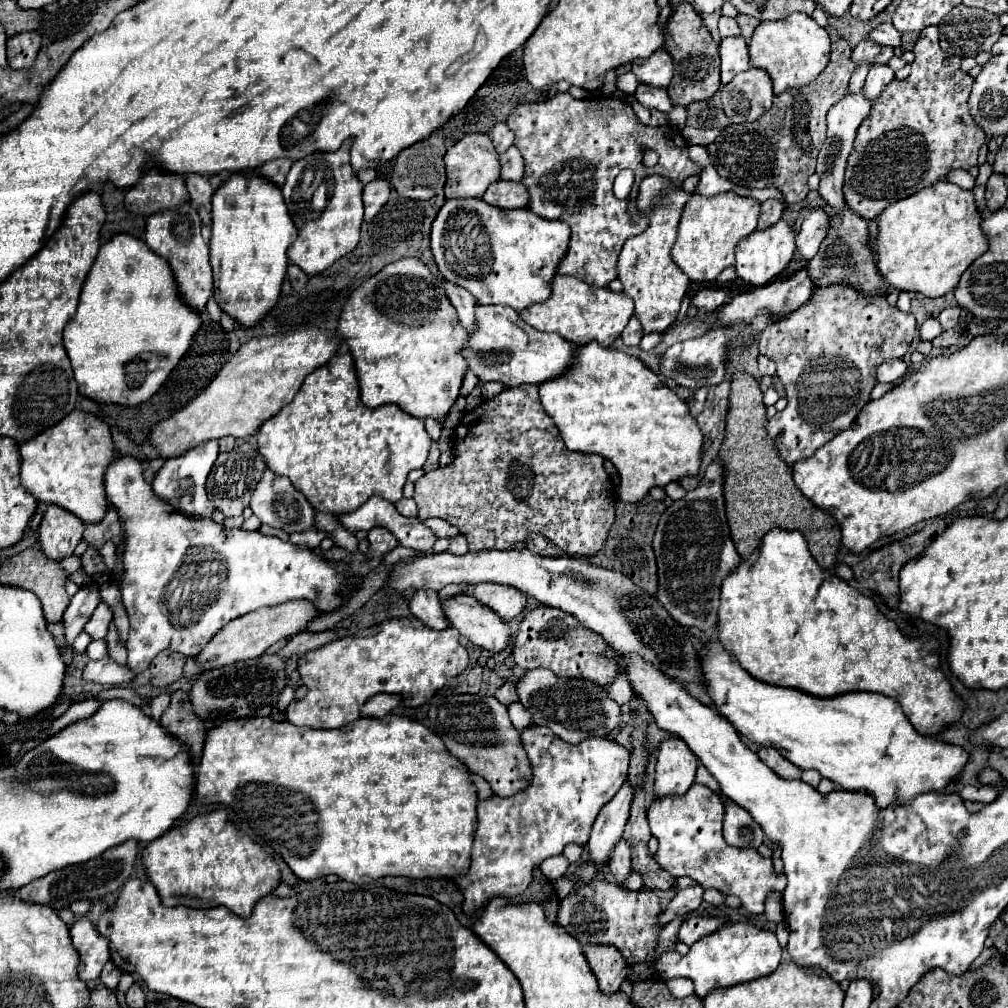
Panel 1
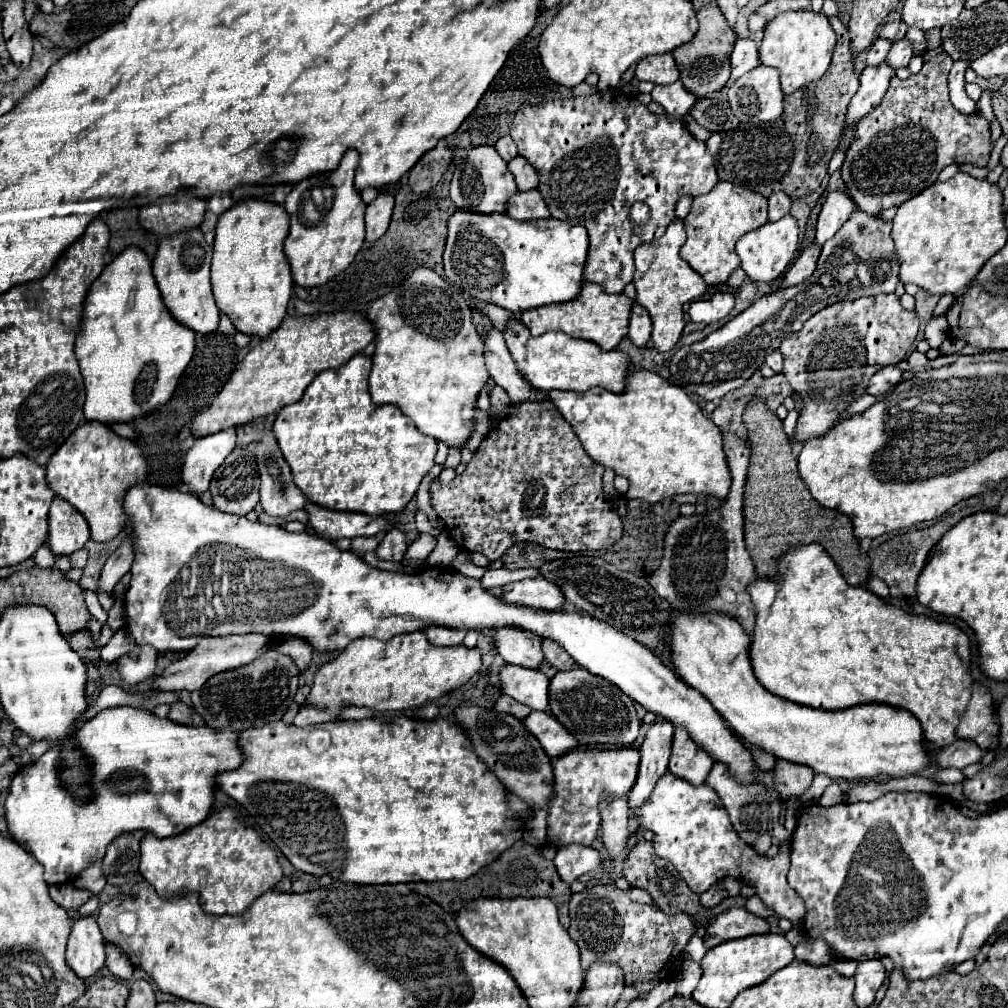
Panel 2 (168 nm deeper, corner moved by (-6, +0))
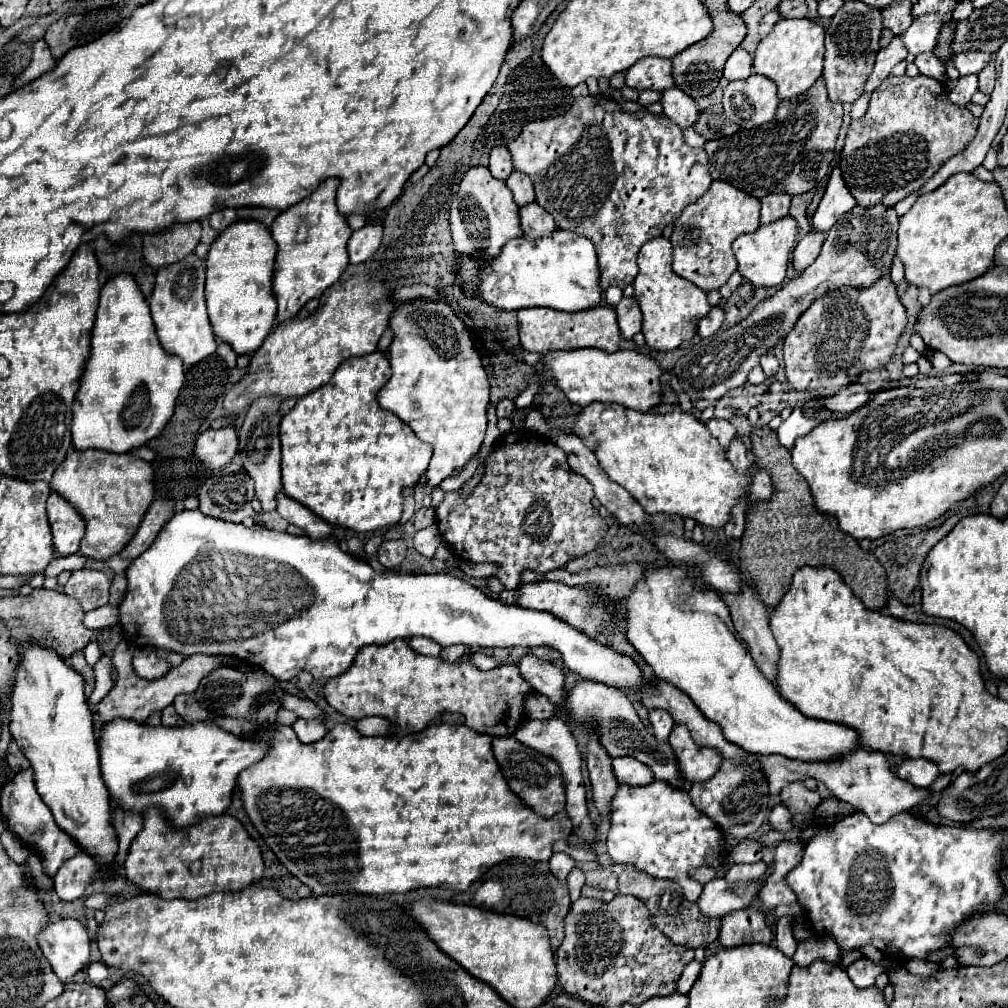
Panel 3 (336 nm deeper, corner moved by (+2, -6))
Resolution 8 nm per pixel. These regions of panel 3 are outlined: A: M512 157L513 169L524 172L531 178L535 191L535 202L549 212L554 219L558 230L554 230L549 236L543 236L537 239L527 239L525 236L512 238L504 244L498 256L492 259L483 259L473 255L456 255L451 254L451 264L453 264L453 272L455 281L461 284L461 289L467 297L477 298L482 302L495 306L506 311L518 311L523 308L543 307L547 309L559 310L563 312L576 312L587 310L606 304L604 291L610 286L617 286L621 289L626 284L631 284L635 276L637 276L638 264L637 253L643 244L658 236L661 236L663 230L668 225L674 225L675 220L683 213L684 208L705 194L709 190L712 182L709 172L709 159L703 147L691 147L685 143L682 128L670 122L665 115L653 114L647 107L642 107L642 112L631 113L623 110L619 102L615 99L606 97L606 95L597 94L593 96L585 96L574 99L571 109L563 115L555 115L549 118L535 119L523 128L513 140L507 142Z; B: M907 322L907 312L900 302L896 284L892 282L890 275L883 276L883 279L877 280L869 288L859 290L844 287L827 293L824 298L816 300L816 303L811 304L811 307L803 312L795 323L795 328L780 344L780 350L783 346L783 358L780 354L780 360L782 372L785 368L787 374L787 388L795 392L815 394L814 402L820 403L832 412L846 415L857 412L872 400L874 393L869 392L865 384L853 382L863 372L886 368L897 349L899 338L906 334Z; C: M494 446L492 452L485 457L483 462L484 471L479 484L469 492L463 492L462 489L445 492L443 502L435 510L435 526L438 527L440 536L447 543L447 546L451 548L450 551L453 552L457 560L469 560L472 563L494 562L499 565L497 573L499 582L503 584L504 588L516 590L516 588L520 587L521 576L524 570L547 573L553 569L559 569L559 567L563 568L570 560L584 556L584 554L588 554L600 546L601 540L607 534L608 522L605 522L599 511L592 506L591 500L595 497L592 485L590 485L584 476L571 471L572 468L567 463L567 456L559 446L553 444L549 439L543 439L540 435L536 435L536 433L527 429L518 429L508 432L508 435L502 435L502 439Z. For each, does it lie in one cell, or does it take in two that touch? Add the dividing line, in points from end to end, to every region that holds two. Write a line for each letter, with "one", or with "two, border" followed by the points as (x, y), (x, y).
A: two, border (558, 229), (566, 229), (584, 235), (593, 244), (599, 272), (597, 285), (603, 291)
B: two, border (853, 384), (847, 385), (837, 393), (819, 402)
C: one

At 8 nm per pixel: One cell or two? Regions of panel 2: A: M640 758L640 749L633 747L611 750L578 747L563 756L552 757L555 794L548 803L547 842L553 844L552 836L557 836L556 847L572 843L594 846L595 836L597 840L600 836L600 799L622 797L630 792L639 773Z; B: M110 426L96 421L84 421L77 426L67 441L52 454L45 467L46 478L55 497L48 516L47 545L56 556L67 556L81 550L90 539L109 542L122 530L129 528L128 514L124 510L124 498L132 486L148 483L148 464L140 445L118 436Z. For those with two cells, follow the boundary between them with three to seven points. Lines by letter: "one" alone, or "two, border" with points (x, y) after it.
A: one
B: two, border (55, 495), (68, 501), (85, 518), (90, 538)

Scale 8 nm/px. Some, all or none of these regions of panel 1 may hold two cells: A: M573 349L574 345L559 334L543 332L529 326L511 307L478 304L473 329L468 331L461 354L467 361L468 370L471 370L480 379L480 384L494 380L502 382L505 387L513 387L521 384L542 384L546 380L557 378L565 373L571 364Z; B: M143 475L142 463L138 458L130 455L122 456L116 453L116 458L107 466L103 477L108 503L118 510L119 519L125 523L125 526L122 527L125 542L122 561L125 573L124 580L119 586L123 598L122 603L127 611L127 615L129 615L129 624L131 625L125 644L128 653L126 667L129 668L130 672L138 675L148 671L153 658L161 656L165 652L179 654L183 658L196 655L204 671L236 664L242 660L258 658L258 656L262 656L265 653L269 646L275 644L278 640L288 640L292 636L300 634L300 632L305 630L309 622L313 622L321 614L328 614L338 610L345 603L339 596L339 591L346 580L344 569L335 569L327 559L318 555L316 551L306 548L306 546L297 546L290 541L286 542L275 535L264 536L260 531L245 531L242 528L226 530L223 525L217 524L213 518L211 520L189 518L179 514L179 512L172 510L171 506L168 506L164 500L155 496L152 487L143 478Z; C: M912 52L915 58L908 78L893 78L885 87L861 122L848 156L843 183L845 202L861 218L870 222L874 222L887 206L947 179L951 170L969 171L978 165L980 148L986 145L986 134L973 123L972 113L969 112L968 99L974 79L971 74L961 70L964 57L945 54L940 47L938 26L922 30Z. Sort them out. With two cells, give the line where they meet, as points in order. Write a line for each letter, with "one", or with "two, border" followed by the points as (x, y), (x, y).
A: one
B: two, border (322, 613), (312, 601), (305, 598), (255, 608), (229, 621), (195, 654)
C: one

